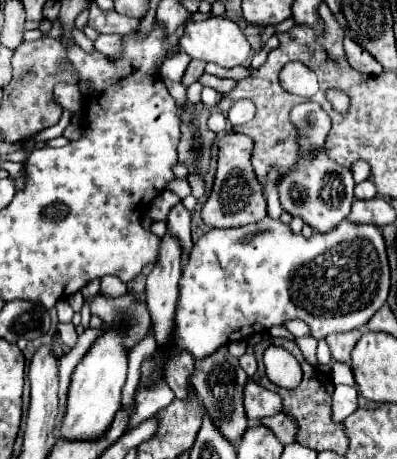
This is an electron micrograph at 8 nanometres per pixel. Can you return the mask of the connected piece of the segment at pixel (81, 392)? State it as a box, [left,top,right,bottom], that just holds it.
[61,325,127,441]

